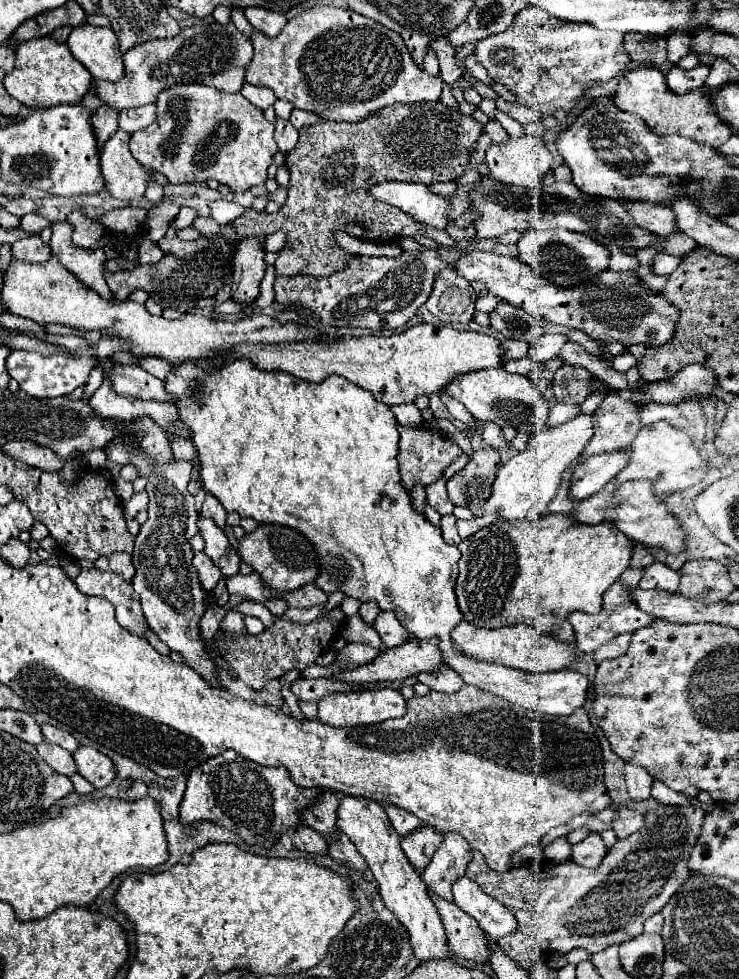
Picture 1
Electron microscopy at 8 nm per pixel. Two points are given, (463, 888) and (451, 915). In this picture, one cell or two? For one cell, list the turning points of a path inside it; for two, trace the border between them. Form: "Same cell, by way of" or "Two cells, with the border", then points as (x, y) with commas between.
Two cells, with the border (453, 900), (461, 910), (465, 911), (465, 914), (470, 915), (470, 917), (473, 917), (478, 922), (478, 925), (488, 935), (490, 941)

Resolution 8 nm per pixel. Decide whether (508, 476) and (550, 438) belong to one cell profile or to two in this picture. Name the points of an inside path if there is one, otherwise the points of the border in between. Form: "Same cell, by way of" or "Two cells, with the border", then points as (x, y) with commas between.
Same cell, by way of (524, 470)

